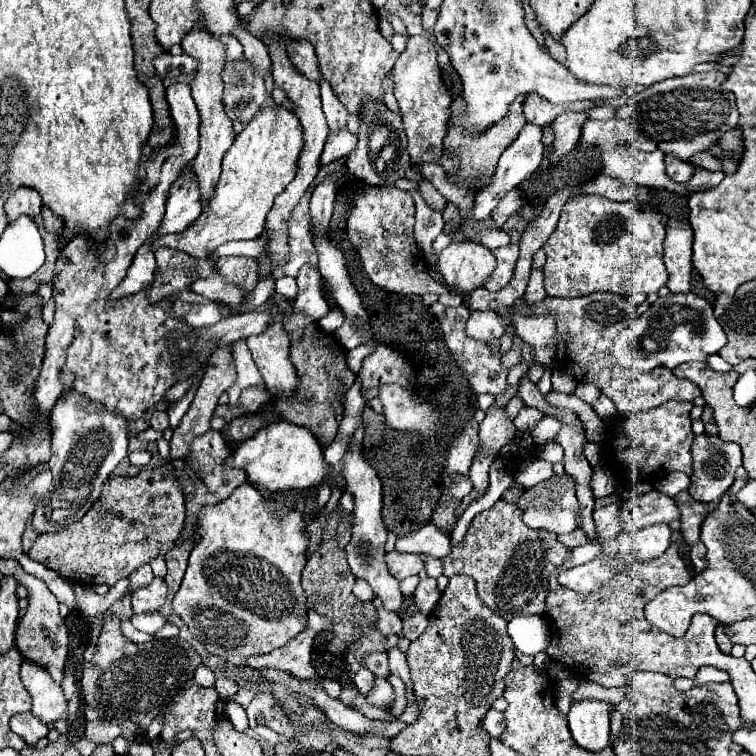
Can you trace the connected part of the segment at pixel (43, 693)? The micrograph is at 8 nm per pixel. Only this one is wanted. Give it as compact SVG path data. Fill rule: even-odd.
M24 660L20 670L22 682L32 694L32 712L42 718L46 724L56 722L66 712L66 698L62 688L50 678L48 670L38 666L36 662Z

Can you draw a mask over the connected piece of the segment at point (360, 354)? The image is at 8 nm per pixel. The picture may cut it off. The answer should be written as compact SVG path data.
M360 344L358 348L348 350L348 354L346 354L348 368L350 368L354 374L358 374L358 372L360 372L360 366L362 366L362 360L364 360L366 354L370 354L370 352L372 352L372 346L370 346L370 344Z

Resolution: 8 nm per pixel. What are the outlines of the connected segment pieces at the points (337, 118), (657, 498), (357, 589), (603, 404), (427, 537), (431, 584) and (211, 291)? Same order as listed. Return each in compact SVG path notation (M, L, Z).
M320 80L320 90L322 90L322 104L324 104L324 114L330 126L330 132L340 132L346 128L348 122L348 112L346 108L342 108L342 102L334 96L330 84L326 84L326 80Z
M652 490L628 500L622 508L622 518L622 532L634 532L650 524L670 524L672 520L678 520L680 508L676 506L674 498L662 494L660 490Z
M356 580L354 584L354 596L362 602L370 602L374 598L374 592L370 588L370 584L366 584L366 580Z
M600 394L598 402L596 402L592 408L596 410L596 414L598 414L602 420L606 420L606 418L614 416L614 412L616 412L616 406L614 406L614 402L612 402L608 396L604 396L604 394Z
M424 526L408 536L396 540L396 552L410 554L428 554L434 558L446 558L452 550L450 538L442 534L436 526Z
M426 578L426 580L420 580L416 592L414 592L414 602L418 606L418 610L422 614L430 614L434 610L434 606L438 604L440 600L440 590L438 590L438 584L434 578Z
M216 270L208 278L196 278L194 284L190 286L190 290L200 294L200 296L204 296L204 298L208 298L208 300L230 304L232 308L238 308L246 298L242 290L232 288L230 284L226 284L222 280L222 276L216 274Z

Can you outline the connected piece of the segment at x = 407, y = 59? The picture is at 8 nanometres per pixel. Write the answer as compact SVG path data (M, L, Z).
M410 36L406 50L400 54L400 58L396 60L396 64L392 68L392 80L394 80L394 96L396 96L396 100L400 104L400 110L402 110L404 132L408 136L410 160L414 164L434 162L442 154L442 138L448 132L448 126L444 126L444 124L448 122L448 116L450 116L450 102L452 102L452 98L446 92L444 82L440 78L440 68L436 64L436 48L434 48L432 40L428 40L426 36Z

